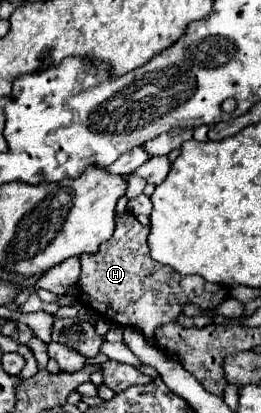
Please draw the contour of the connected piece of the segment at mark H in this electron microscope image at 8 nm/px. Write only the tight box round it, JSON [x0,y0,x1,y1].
[79,214,229,338]

